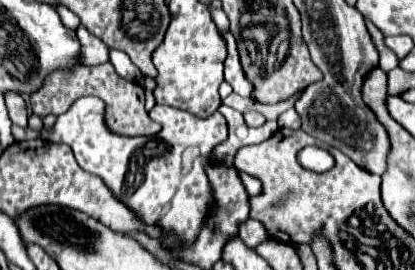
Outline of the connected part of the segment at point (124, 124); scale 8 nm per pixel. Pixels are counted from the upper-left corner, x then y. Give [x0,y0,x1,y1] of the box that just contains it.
[31,63,161,135]

